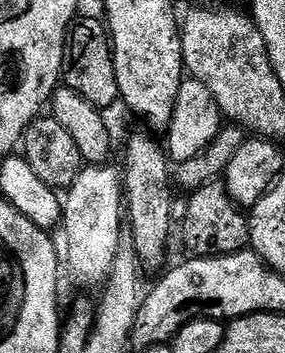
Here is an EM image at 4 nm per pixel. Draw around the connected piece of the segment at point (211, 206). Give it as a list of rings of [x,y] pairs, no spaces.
[[[221,180],[209,181],[189,194],[186,214],[182,217],[182,241],[187,254],[195,257],[219,257],[239,253],[250,244],[250,222],[247,214],[228,195]]]

